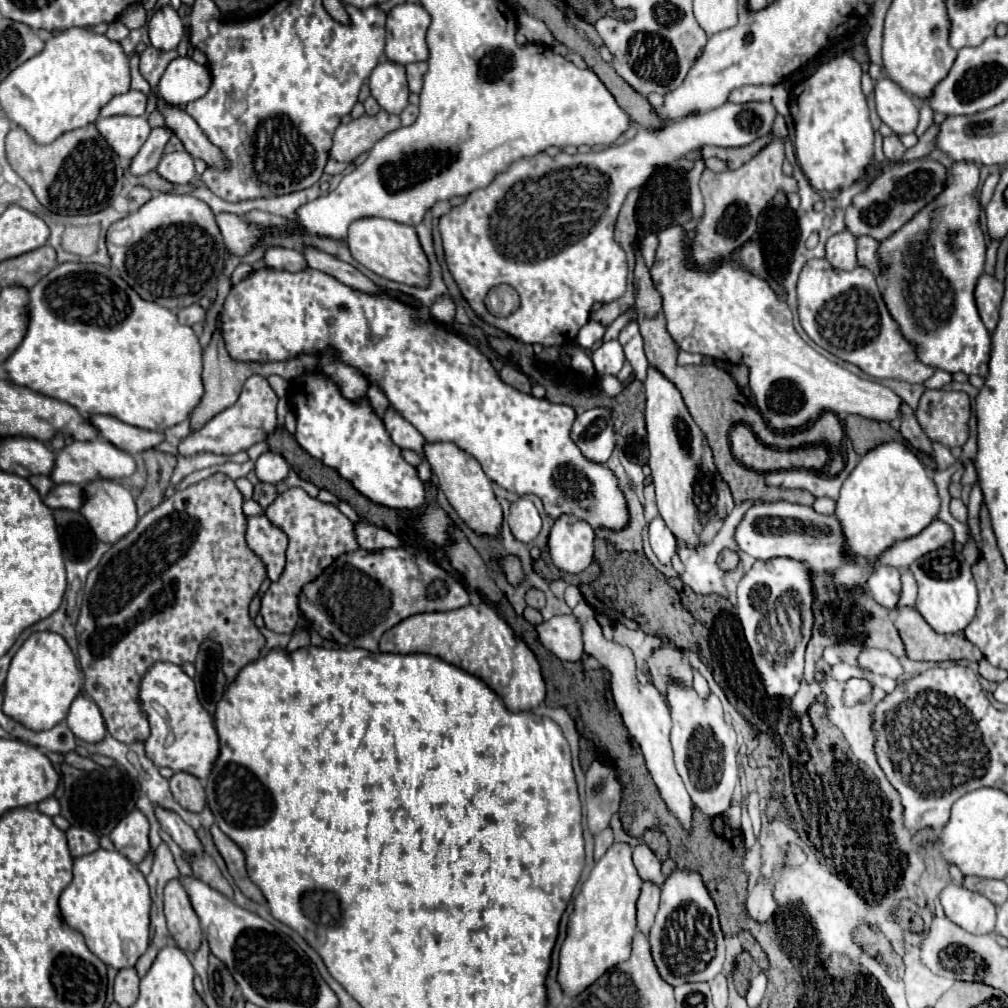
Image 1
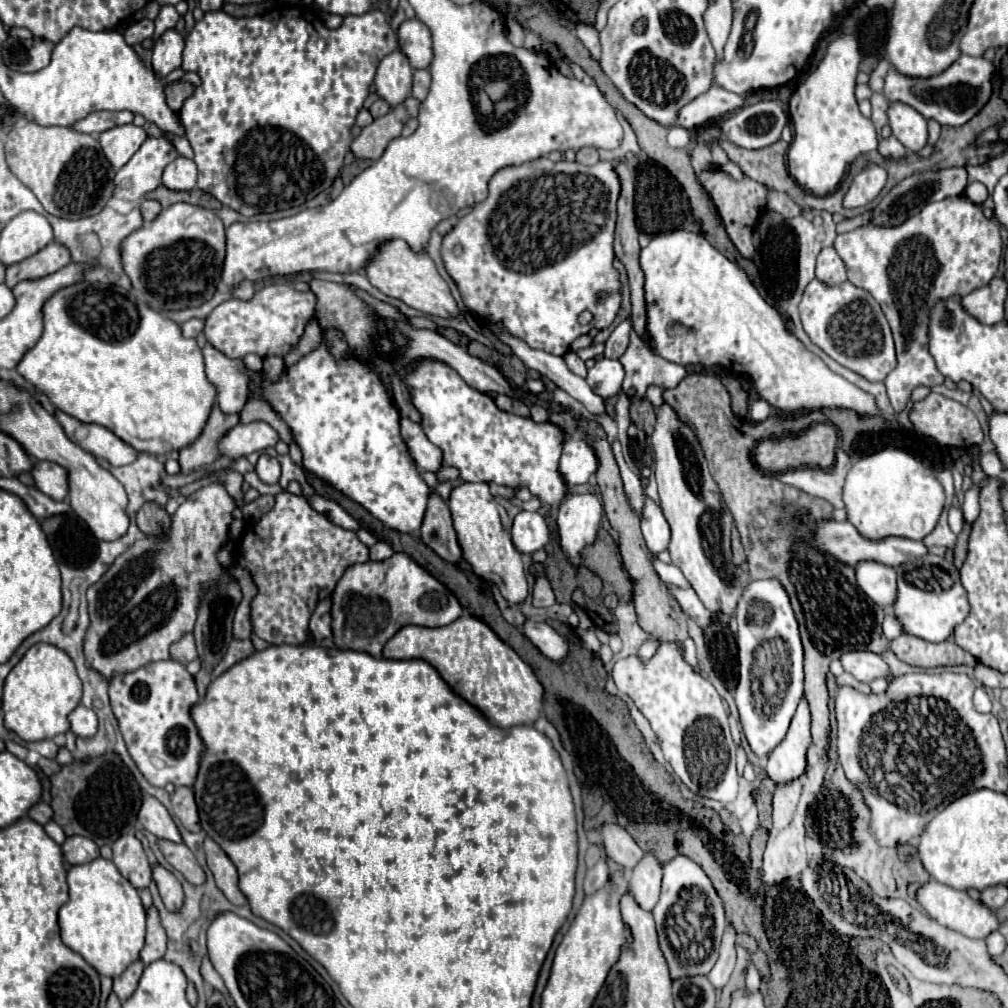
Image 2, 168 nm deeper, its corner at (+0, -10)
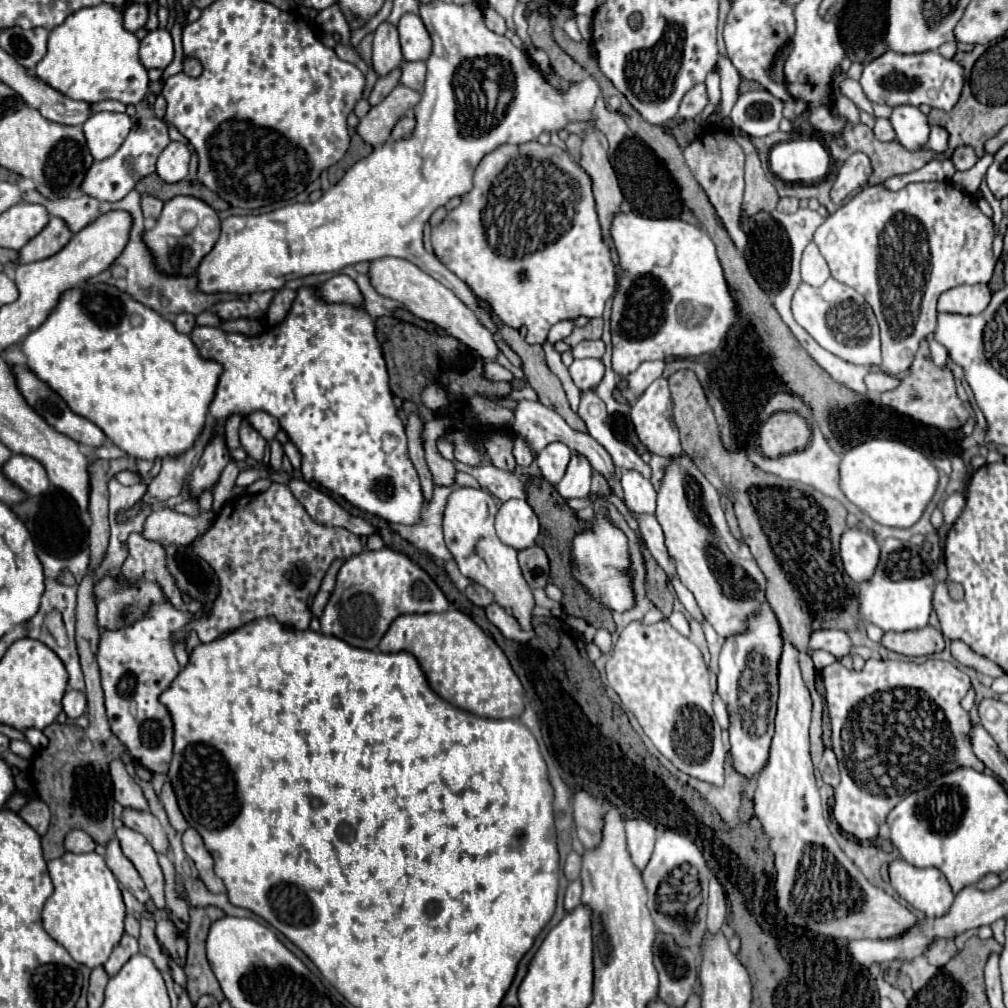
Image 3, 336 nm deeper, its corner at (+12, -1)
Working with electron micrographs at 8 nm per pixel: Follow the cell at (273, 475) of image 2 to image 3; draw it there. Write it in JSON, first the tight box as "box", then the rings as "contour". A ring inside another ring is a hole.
{"box":[239,417,267,461],"contour":[[[243,417],[243,421],[241,421],[239,437],[241,437],[241,445],[249,453],[249,457],[253,457],[255,461],[261,461],[263,459],[263,451],[267,447],[267,441],[251,427],[247,417]]]}

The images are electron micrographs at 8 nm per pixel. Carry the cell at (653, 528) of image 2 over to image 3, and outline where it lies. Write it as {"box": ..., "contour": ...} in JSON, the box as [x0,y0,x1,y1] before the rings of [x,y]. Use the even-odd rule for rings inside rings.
{"box":[621,471,655,513],"contour":[[[625,471],[621,477],[625,491],[625,503],[635,513],[655,513],[655,497],[651,481],[647,481],[639,471]]]}

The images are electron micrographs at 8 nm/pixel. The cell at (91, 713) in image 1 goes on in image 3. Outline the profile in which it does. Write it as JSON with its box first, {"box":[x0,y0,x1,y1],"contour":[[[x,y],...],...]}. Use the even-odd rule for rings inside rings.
{"box":[63,689,87,719],"contour":[[[69,689],[63,697],[63,711],[67,713],[69,719],[77,719],[79,715],[83,715],[87,709],[87,697],[83,691],[75,691]]]}

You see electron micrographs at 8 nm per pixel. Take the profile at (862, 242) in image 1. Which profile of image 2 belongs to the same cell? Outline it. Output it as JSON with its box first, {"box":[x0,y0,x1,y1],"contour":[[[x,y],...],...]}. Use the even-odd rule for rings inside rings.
{"box":[835,196,1001,414],"contour":[[[953,196],[945,198],[941,202],[927,204],[917,216],[909,218],[897,228],[877,228],[877,226],[861,226],[853,232],[839,234],[835,238],[835,250],[843,258],[847,266],[849,280],[869,290],[871,296],[881,304],[889,326],[893,330],[895,348],[897,348],[897,368],[885,378],[889,400],[895,408],[895,414],[901,414],[911,400],[911,392],[917,386],[939,386],[945,382],[943,374],[935,368],[935,360],[931,358],[927,350],[927,320],[929,310],[935,306],[937,300],[949,298],[953,294],[965,296],[975,288],[985,286],[997,272],[999,260],[1001,260],[1001,236],[999,236],[999,224],[995,220],[989,220],[983,216],[981,208],[973,204],[967,196]]]}

